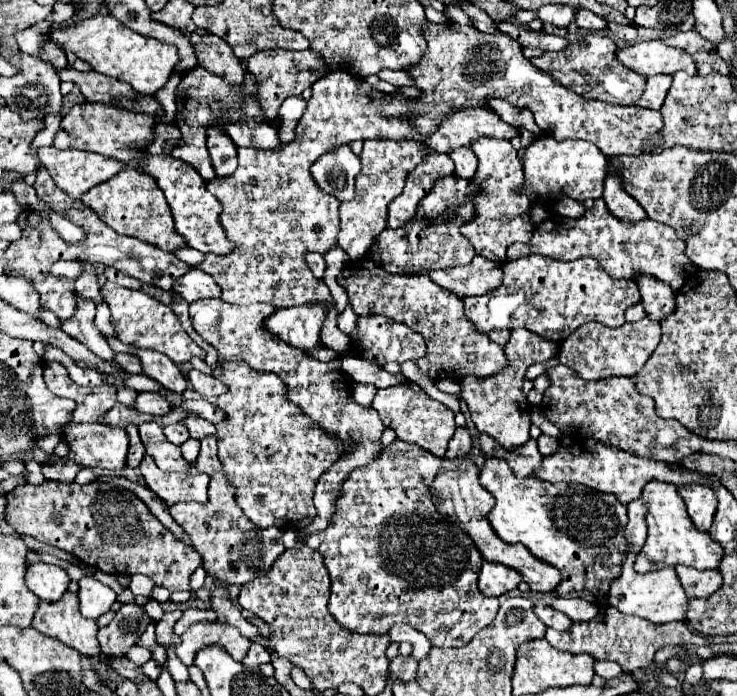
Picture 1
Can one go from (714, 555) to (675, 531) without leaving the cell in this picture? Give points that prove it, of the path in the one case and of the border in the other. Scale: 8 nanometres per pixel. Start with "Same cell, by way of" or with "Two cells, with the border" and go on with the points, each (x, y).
Same cell, by way of (695, 542)

